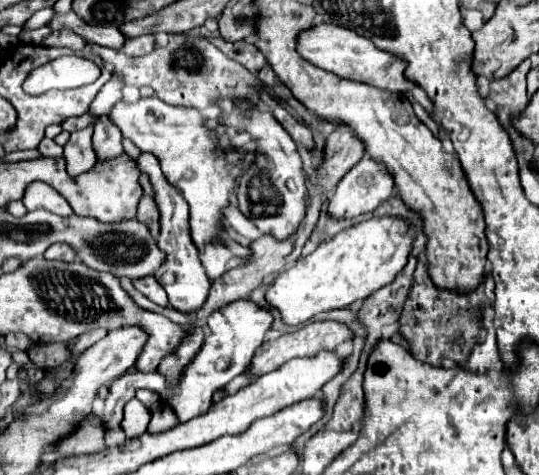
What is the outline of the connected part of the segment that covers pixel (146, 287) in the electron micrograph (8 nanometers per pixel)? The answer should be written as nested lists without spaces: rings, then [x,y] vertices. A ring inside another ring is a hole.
[[[150,275],[150,277],[144,277],[144,279],[138,279],[138,281],[132,281],[132,285],[142,293],[146,295],[150,301],[158,303],[158,305],[168,305],[168,297],[166,297],[166,291],[162,289],[162,285]]]

